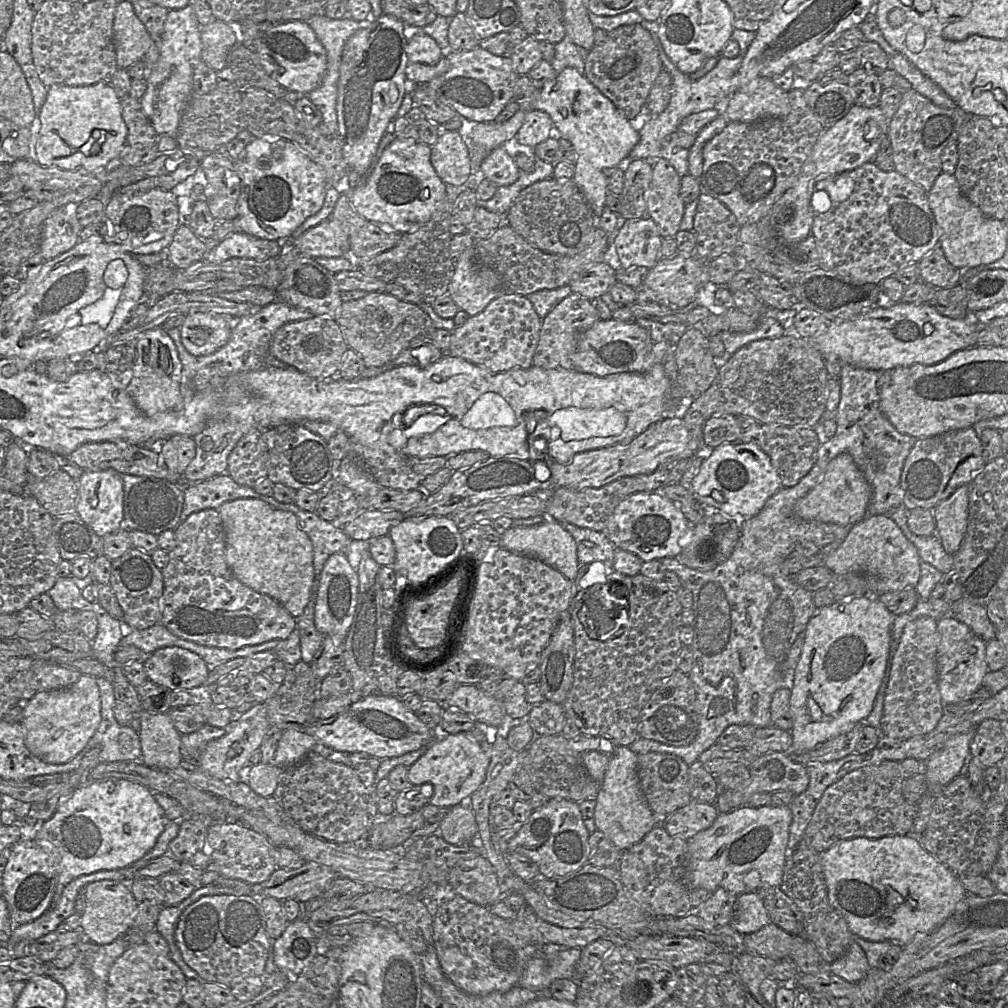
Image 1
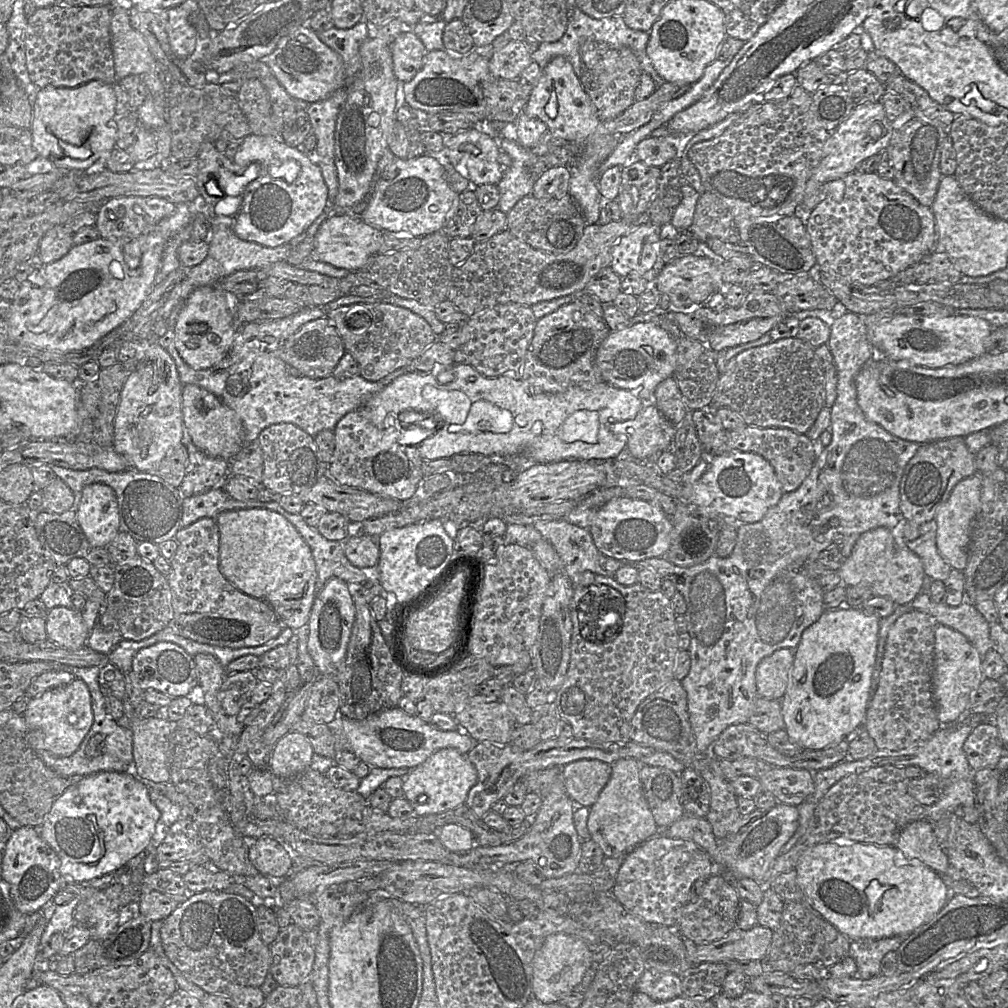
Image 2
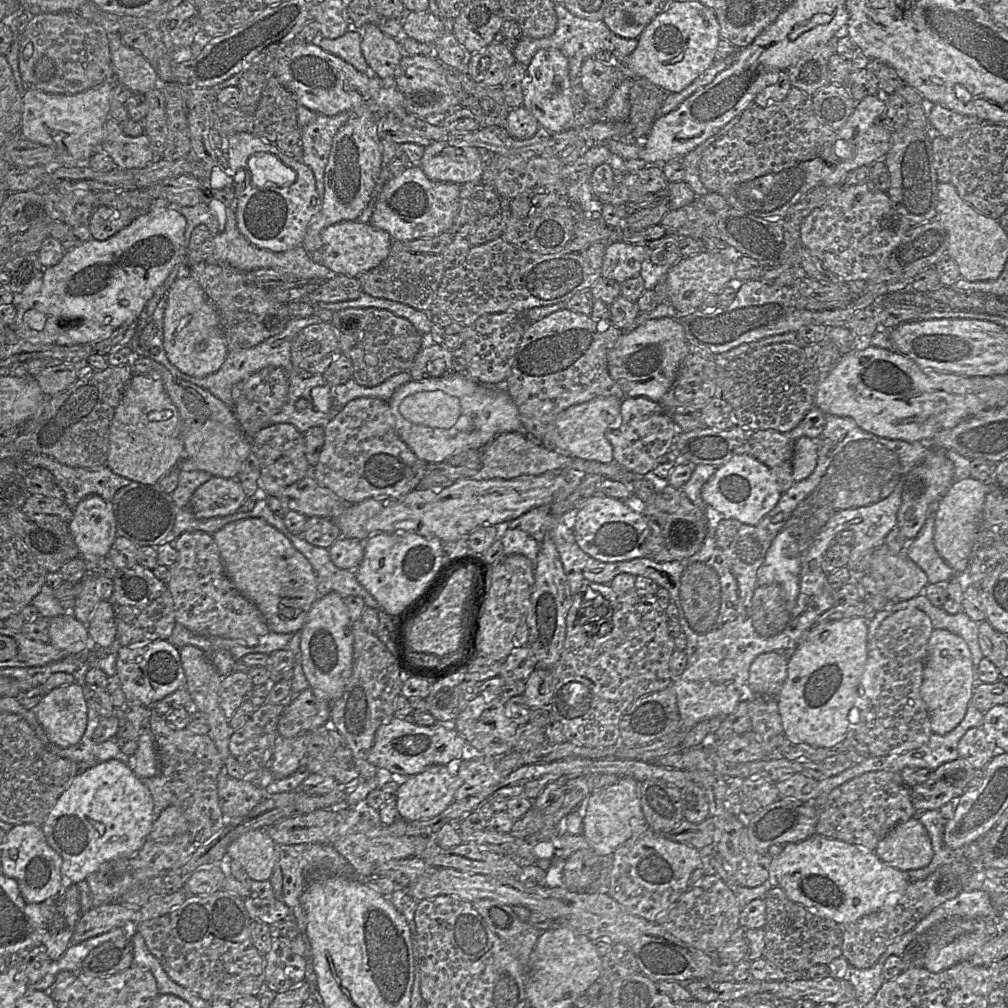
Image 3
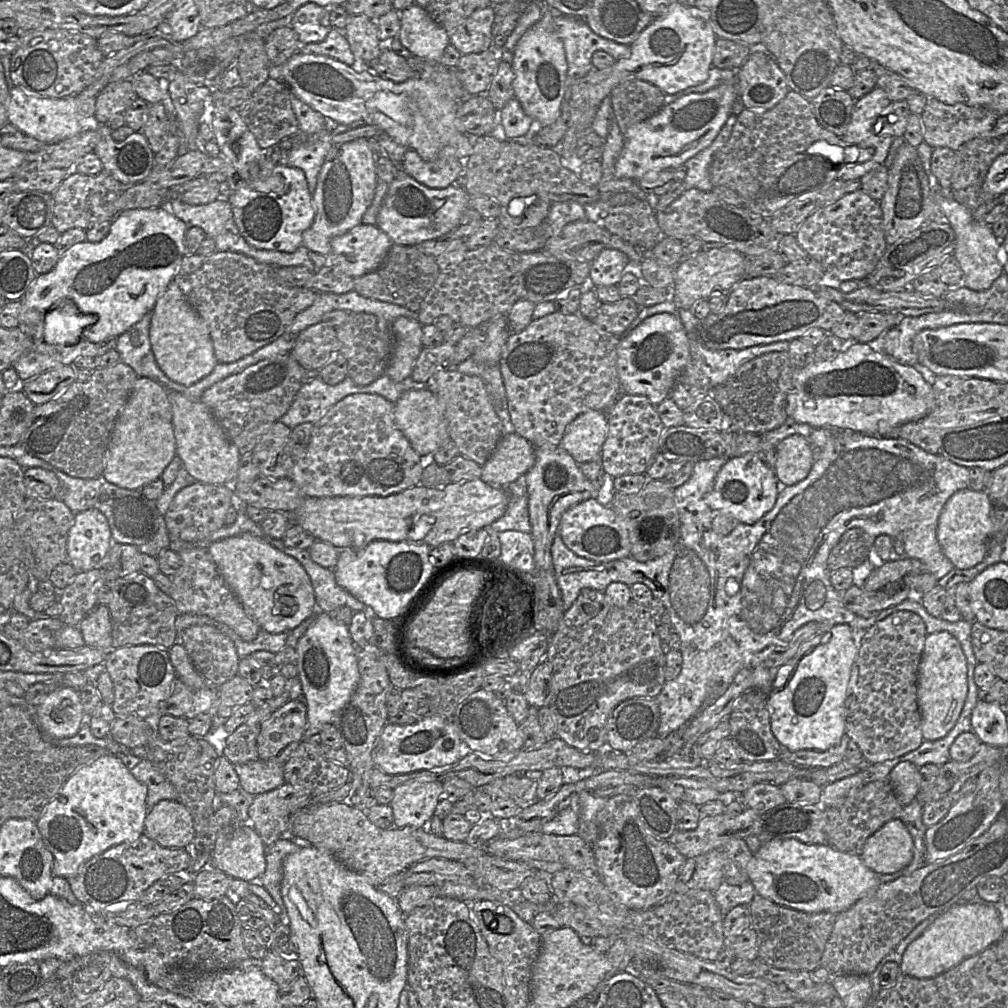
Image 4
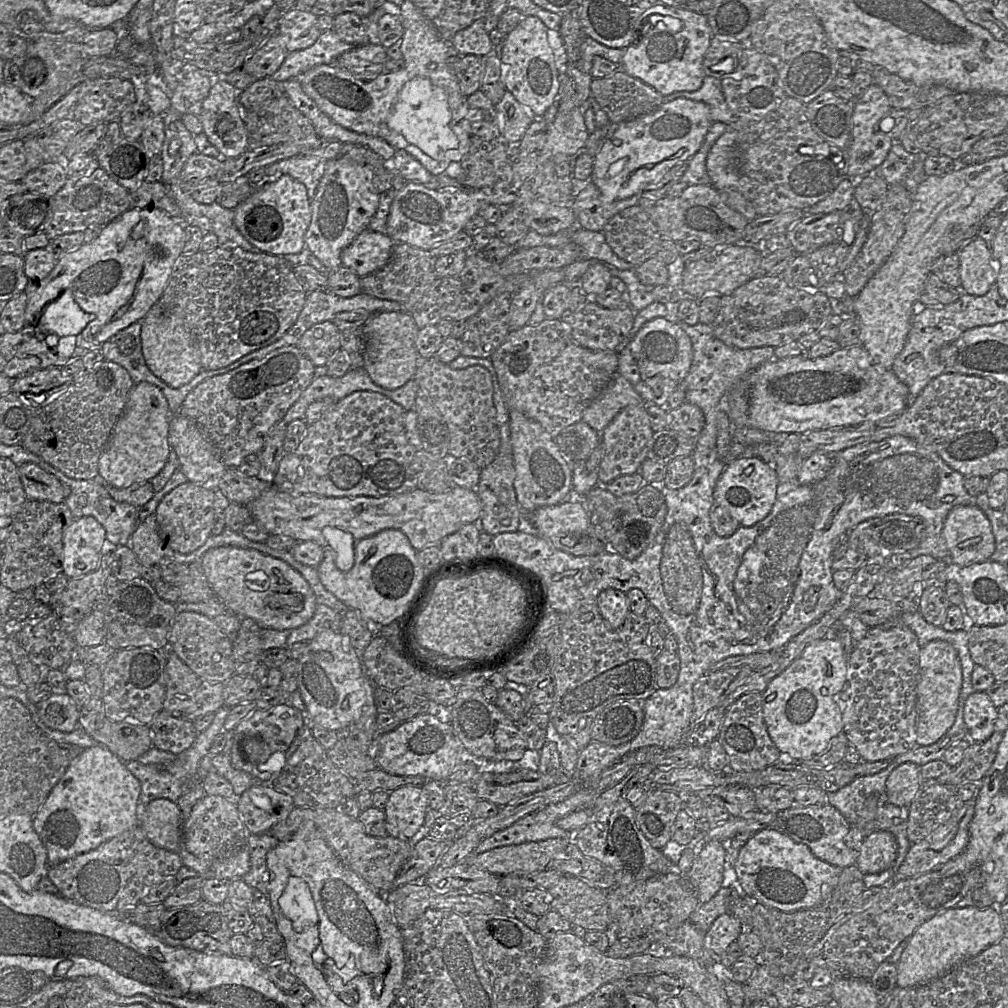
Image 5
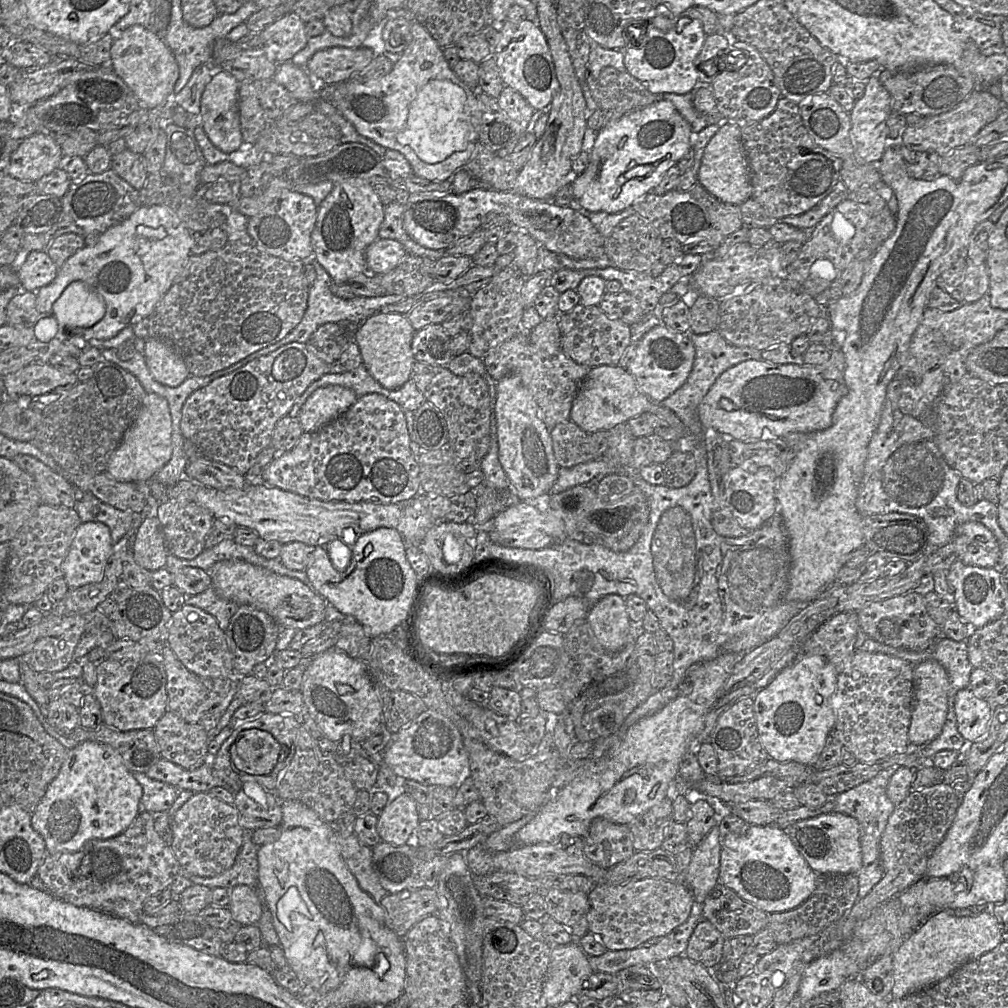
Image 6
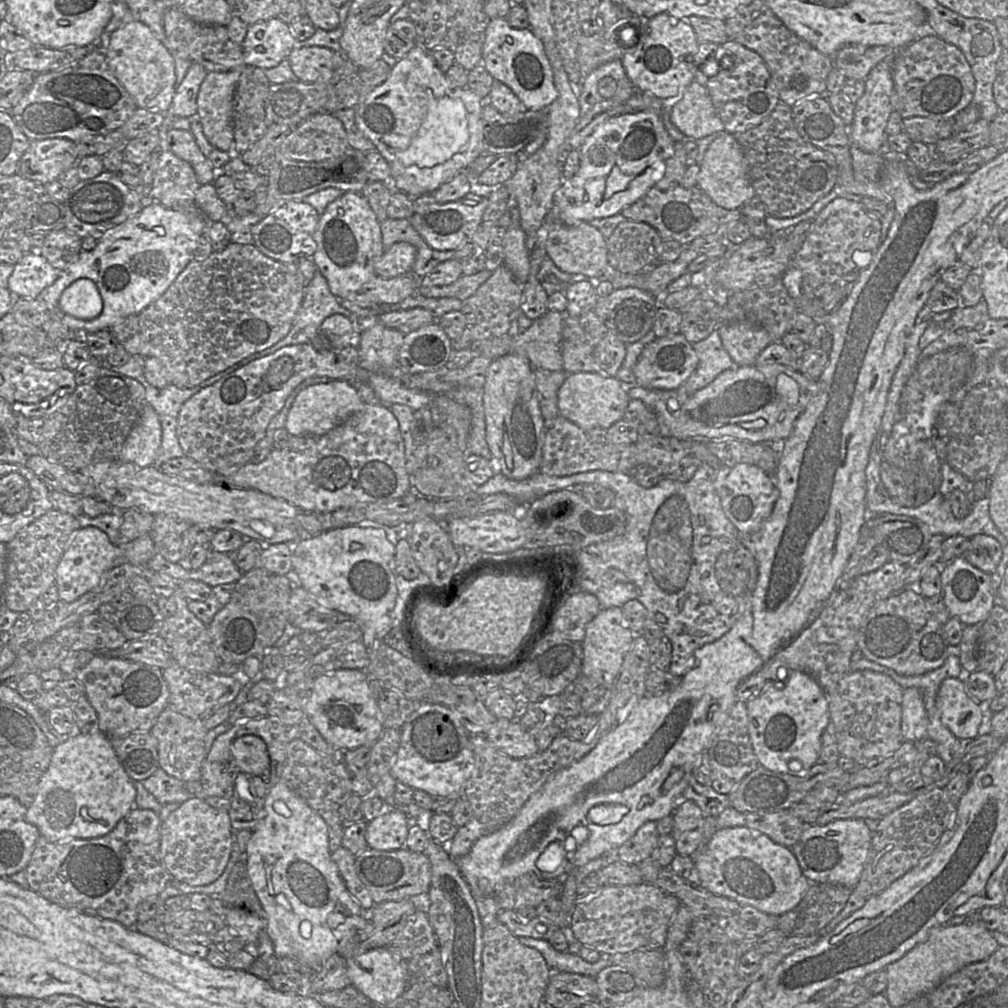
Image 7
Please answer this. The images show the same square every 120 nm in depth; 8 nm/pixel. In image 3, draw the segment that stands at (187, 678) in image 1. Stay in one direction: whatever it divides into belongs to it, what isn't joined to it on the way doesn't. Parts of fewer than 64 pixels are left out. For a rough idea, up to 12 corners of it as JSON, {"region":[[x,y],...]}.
{"region":[[167,640],[120,647],[126,700],[150,707],[185,687],[179,649]]}

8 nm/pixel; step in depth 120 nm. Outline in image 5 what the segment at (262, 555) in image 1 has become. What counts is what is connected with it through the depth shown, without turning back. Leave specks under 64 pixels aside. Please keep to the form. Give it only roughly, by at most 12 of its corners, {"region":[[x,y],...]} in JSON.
{"region":[[210,548],[216,596],[261,627],[291,631],[317,602],[305,578],[255,549]]}

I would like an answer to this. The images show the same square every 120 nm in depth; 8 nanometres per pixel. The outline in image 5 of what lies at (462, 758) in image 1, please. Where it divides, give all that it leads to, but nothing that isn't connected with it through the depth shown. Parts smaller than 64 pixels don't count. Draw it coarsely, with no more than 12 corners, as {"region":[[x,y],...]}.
{"region":[[421,786],[390,792],[388,835],[408,840],[424,824],[429,799]]}

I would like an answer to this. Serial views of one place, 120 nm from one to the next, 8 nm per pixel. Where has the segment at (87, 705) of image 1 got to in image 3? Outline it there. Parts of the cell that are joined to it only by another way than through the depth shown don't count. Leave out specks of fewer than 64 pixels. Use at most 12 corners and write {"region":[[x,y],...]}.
{"region":[[74,682],[46,693],[33,709],[48,739],[77,744],[87,702]]}

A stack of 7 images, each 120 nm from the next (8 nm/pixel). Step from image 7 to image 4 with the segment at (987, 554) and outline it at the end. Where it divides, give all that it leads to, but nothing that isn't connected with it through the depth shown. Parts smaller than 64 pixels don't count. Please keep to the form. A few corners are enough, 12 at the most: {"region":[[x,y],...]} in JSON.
{"region":[[986,490],[952,495],[937,528],[943,553],[970,569],[988,553]]}

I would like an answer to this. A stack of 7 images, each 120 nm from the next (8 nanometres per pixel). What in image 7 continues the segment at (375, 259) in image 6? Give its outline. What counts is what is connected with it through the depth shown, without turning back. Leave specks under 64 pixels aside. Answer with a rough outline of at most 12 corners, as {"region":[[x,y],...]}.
{"region":[[397,242],[376,261],[377,276],[413,271],[417,249]]}

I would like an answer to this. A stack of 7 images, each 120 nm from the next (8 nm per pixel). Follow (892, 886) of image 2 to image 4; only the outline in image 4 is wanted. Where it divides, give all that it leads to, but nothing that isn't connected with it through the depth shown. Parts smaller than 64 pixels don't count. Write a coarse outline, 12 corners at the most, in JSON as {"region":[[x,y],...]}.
{"region":[[796,839],[747,865],[758,895],[837,915],[882,882],[860,855]]}

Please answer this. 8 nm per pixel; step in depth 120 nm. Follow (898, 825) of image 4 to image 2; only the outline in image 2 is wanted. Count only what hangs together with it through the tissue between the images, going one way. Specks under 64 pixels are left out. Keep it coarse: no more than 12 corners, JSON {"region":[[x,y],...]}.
{"region":[[913,821],[894,846],[940,874],[952,895],[980,895],[951,868],[933,823]]}

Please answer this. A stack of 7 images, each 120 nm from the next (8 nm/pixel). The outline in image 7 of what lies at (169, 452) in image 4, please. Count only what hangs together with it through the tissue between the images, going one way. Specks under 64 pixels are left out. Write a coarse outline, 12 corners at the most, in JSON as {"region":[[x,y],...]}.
{"region":[[148,404],[126,439],[118,460],[155,464],[162,428]]}

